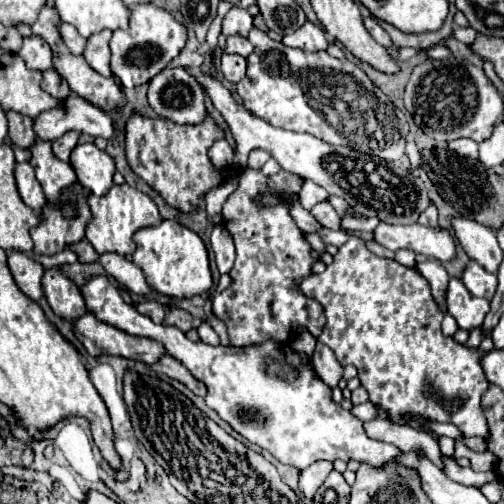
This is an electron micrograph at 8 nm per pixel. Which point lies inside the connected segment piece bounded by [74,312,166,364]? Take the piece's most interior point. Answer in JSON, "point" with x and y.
{"point":[98,339]}

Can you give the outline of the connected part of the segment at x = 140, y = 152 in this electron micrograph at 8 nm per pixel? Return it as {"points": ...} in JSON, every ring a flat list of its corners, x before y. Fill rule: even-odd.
{"points":[[132,114,126,122,126,158,134,174,152,186,166,204,180,212,194,212,200,204,200,198,208,190,226,184,230,178,242,172,234,166,218,170,210,162,208,148,220,138,224,138,224,130,216,126,210,114,206,114,206,118,194,126,180,126,164,118]]}

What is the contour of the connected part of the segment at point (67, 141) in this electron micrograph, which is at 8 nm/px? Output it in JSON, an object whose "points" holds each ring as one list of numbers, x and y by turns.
{"points":[[66,132,60,140,54,140,54,142,52,142,52,152,54,152,54,156,56,156,58,160,62,160,62,162,68,162,72,148,78,144,78,136,80,136,78,132]]}

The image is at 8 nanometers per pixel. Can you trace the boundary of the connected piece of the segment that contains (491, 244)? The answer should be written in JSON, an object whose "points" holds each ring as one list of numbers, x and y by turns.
{"points":[[452,216,450,224,452,224,454,236,458,238,464,252,472,260,476,260,480,266,484,266,488,272,496,274,498,266,502,262,496,232,492,228,486,228,482,224,476,224,474,220,466,220,462,216]]}

